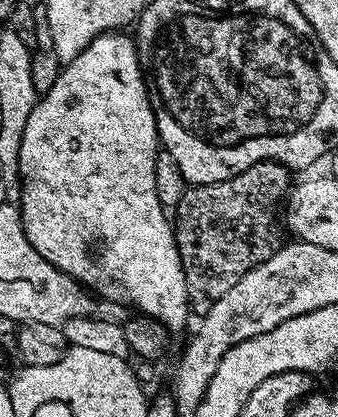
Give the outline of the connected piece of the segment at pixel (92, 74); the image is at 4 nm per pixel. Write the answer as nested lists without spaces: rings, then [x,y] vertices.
[[[103,32],[99,38],[89,42],[84,48],[84,52],[80,52],[80,56],[76,56],[76,60],[65,63],[58,74],[56,84],[52,84],[52,88],[48,88],[48,92],[39,97],[35,108],[32,109],[31,116],[28,117],[20,140],[18,164],[23,232],[36,252],[40,252],[40,256],[44,256],[44,260],[48,260],[48,264],[60,268],[60,272],[64,272],[76,281],[81,282],[89,293],[99,299],[107,298],[110,302],[119,302],[122,306],[131,306],[131,311],[146,314],[165,326],[167,331],[174,332],[174,330],[184,329],[186,321],[192,318],[188,288],[184,280],[184,268],[180,260],[180,252],[174,239],[174,227],[167,211],[156,196],[156,160],[160,153],[160,143],[156,120],[154,119],[154,109],[150,106],[148,82],[147,79],[146,82],[142,79],[144,70],[140,65],[140,50],[135,39],[129,33],[126,33],[127,35],[118,33]]]

